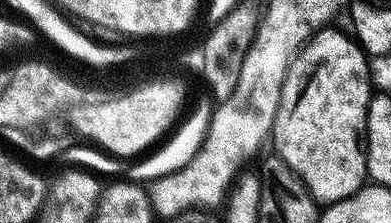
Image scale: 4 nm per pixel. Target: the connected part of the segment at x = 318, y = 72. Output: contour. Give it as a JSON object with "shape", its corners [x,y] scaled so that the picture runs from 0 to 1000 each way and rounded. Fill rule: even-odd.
{"shape":[[[834,121],[818,148],[801,152],[749,256],[734,336],[724,354],[724,408],[703,516],[693,601],[693,650],[701,650],[706,700],[721,704],[765,785],[801,897],[813,910],[875,901],[936,825],[934,659],[928,601],[939,480],[949,430],[944,399],[946,260],[931,220],[890,143],[870,148],[854,121]]]}

